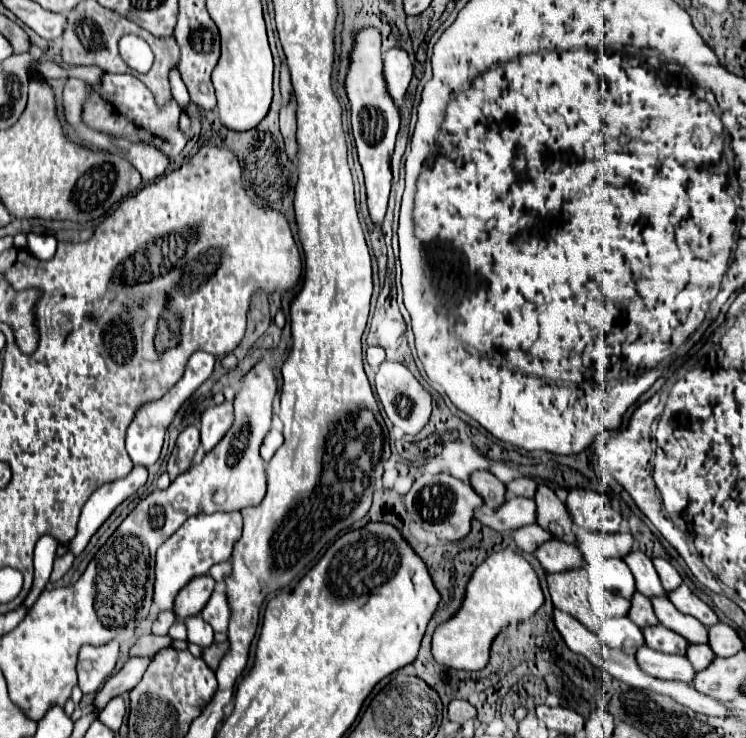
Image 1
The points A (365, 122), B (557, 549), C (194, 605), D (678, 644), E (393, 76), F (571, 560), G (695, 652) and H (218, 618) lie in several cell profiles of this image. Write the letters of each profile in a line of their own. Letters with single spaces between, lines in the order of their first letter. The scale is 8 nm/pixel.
A
B F
C
D
E
G
H

